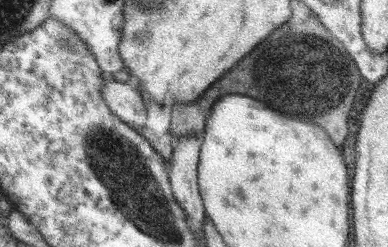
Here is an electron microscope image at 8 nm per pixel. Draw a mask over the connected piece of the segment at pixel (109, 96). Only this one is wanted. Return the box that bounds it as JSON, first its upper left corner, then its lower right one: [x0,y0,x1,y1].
[101,79,147,128]

